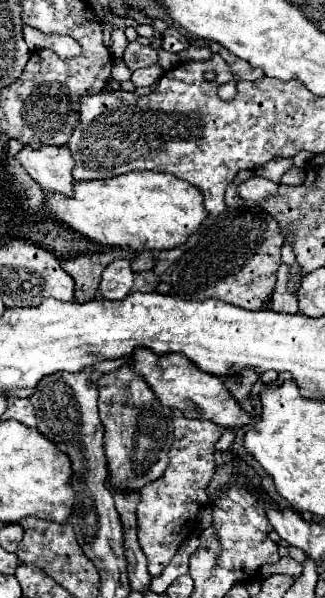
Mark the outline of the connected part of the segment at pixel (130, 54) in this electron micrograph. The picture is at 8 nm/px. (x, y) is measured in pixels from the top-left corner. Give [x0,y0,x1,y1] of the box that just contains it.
[123,43,157,71]

